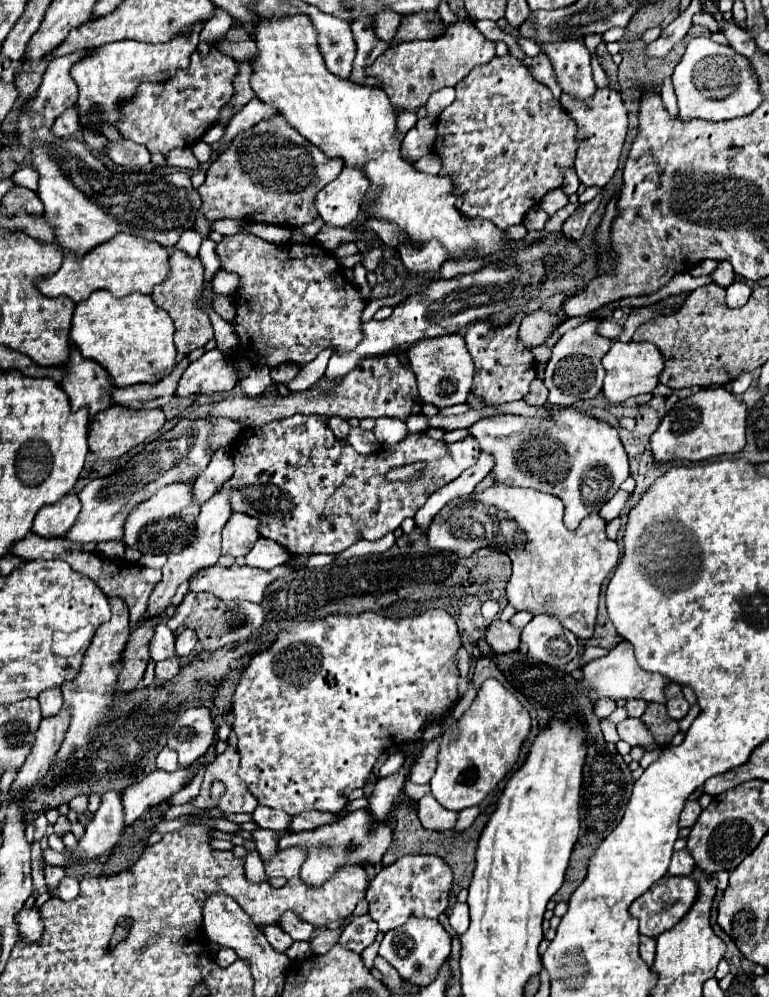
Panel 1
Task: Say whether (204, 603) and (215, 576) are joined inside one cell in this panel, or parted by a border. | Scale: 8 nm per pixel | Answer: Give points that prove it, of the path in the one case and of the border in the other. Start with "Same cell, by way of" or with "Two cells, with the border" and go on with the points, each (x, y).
Two cells, with the border (190, 590), (196, 592), (207, 592), (216, 595), (218, 598), (221, 598), (223, 599), (223, 601), (226, 602), (250, 601), (251, 603), (261, 604)

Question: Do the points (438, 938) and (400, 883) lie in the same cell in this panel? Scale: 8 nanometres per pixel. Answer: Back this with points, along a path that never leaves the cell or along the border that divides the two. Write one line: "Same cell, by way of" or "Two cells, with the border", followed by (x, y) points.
Two cells, with the border (385, 933), (392, 931), (395, 927), (403, 926), (403, 923), (406, 923), (412, 917), (437, 918)

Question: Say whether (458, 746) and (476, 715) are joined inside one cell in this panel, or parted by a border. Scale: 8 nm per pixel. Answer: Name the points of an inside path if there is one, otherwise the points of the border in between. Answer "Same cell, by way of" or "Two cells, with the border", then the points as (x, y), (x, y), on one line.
Same cell, by way of (465, 731)

